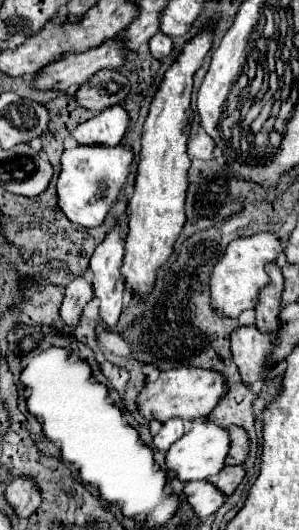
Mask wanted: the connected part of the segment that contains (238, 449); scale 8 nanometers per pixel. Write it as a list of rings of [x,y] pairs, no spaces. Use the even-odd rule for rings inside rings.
[[[228,426],[228,430],[230,430],[230,438],[232,438],[232,448],[226,458],[226,464],[230,464],[230,466],[244,464],[250,454],[250,436],[240,426]]]

